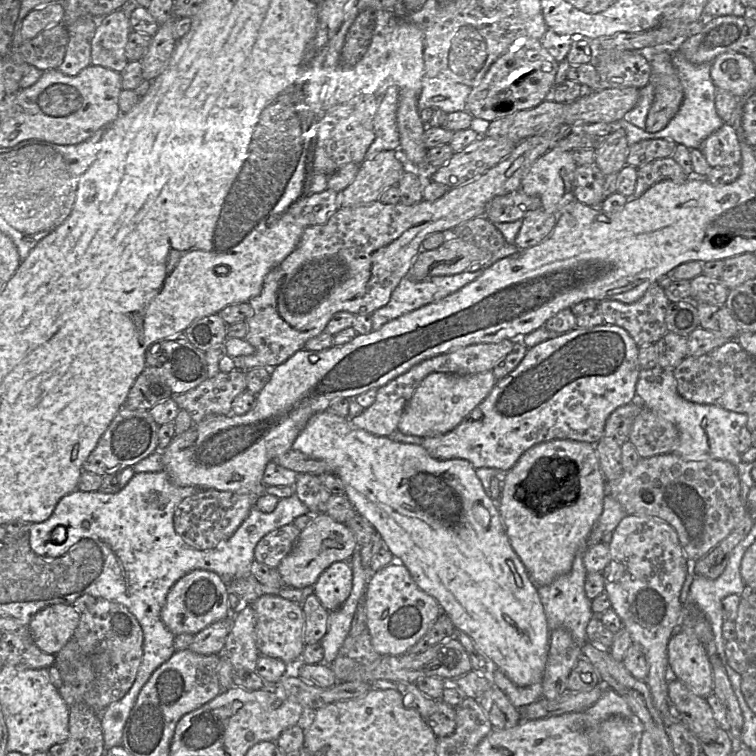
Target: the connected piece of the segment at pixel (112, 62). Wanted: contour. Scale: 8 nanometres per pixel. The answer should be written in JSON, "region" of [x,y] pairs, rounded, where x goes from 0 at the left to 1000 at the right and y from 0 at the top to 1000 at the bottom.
{"region":[[[156,12],[131,25],[126,46],[119,54],[122,86],[149,93],[160,99],[171,83],[167,75],[167,60],[173,42],[172,24],[164,12]]]}

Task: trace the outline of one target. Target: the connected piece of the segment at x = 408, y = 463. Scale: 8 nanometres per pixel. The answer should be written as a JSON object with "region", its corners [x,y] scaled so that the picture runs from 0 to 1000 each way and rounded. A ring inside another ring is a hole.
{"region":[[[437,542],[422,545],[409,554],[390,581],[386,594],[417,607],[427,608],[438,618],[439,626],[452,636],[456,655],[464,663],[472,679],[484,685],[505,710],[507,722],[509,721],[521,735],[532,742],[550,772],[579,796],[585,808],[598,820],[602,831],[616,837],[655,884],[663,886],[680,905],[689,909],[717,903],[729,835],[725,832],[720,804],[712,787],[712,775],[705,771],[693,746],[679,728],[663,688],[657,664],[642,651],[635,634],[630,628],[628,619],[615,607],[577,607],[558,589],[525,585],[513,577],[495,575],[472,566],[463,556],[463,552],[447,550]]]}

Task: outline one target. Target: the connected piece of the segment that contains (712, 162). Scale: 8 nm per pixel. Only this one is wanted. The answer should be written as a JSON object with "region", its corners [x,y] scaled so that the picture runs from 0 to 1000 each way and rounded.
{"region":[[[966,163],[956,165],[929,189],[926,196],[940,222],[979,217],[980,190],[976,177]]]}

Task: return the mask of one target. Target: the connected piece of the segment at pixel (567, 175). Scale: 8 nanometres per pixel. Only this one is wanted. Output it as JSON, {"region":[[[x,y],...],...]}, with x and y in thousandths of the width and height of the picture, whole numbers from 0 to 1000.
{"region":[[[726,197],[701,221],[688,250],[716,263],[716,276],[738,283],[759,261],[759,233],[765,220],[755,200]]]}

